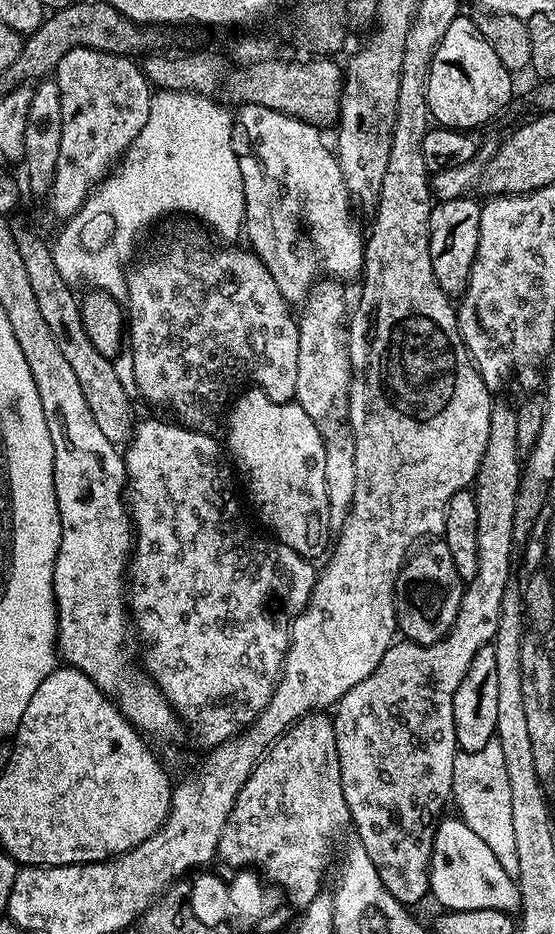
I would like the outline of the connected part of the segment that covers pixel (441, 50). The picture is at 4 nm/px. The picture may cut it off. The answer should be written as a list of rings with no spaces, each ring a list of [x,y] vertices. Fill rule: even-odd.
[[[461,14],[456,17],[454,22],[450,22],[450,30],[446,30],[442,42],[438,46],[438,50],[434,54],[434,62],[430,66],[430,74],[428,75],[428,105],[432,111],[432,120],[442,128],[459,128],[461,130],[476,130],[479,124],[484,124],[487,120],[492,120],[508,103],[512,100],[512,80],[513,73],[506,70],[506,66],[502,66],[502,61],[498,58],[498,54],[494,54],[494,50],[490,46],[490,42],[486,42],[484,37],[476,30],[476,20],[470,18],[467,20],[467,15]]]

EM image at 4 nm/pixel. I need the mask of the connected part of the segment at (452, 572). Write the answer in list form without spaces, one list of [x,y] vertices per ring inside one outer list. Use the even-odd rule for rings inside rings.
[[[432,538],[421,543],[404,561],[396,579],[396,626],[399,635],[413,644],[433,644],[441,640],[458,618],[458,606],[464,597],[465,587],[466,581],[454,567],[450,546],[446,546],[444,539]]]

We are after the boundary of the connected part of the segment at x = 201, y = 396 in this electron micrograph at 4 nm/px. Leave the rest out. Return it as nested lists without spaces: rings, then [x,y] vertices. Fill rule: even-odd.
[[[172,224],[169,228],[164,228],[152,240],[152,245],[144,252],[144,257],[140,261],[135,261],[134,267],[126,276],[126,332],[132,336],[132,349],[130,355],[134,362],[134,378],[131,383],[146,399],[152,404],[157,404],[160,408],[169,408],[173,412],[175,419],[183,427],[191,428],[194,432],[215,433],[216,427],[221,427],[222,417],[233,399],[232,380],[240,386],[255,386],[263,390],[274,402],[287,404],[295,401],[296,387],[298,386],[298,334],[300,326],[297,317],[293,314],[287,301],[282,298],[274,278],[270,278],[270,270],[258,259],[256,253],[247,247],[240,246],[220,246],[211,252],[208,244],[204,241],[204,236],[196,228],[191,228],[188,224]]]

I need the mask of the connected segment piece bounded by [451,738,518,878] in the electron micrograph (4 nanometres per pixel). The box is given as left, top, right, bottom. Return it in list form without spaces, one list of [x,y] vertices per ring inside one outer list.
[[[495,738],[486,742],[486,746],[482,746],[482,750],[457,751],[454,758],[451,799],[454,804],[456,800],[456,808],[460,811],[457,812],[459,819],[464,820],[466,826],[470,826],[470,830],[474,830],[474,834],[478,834],[478,838],[482,838],[482,842],[486,842],[486,846],[490,846],[490,850],[494,850],[494,858],[498,858],[502,870],[506,870],[506,874],[515,878],[518,875],[518,850],[514,847],[514,825],[512,807],[510,807],[510,777],[506,775],[506,761],[502,755],[502,746]]]

